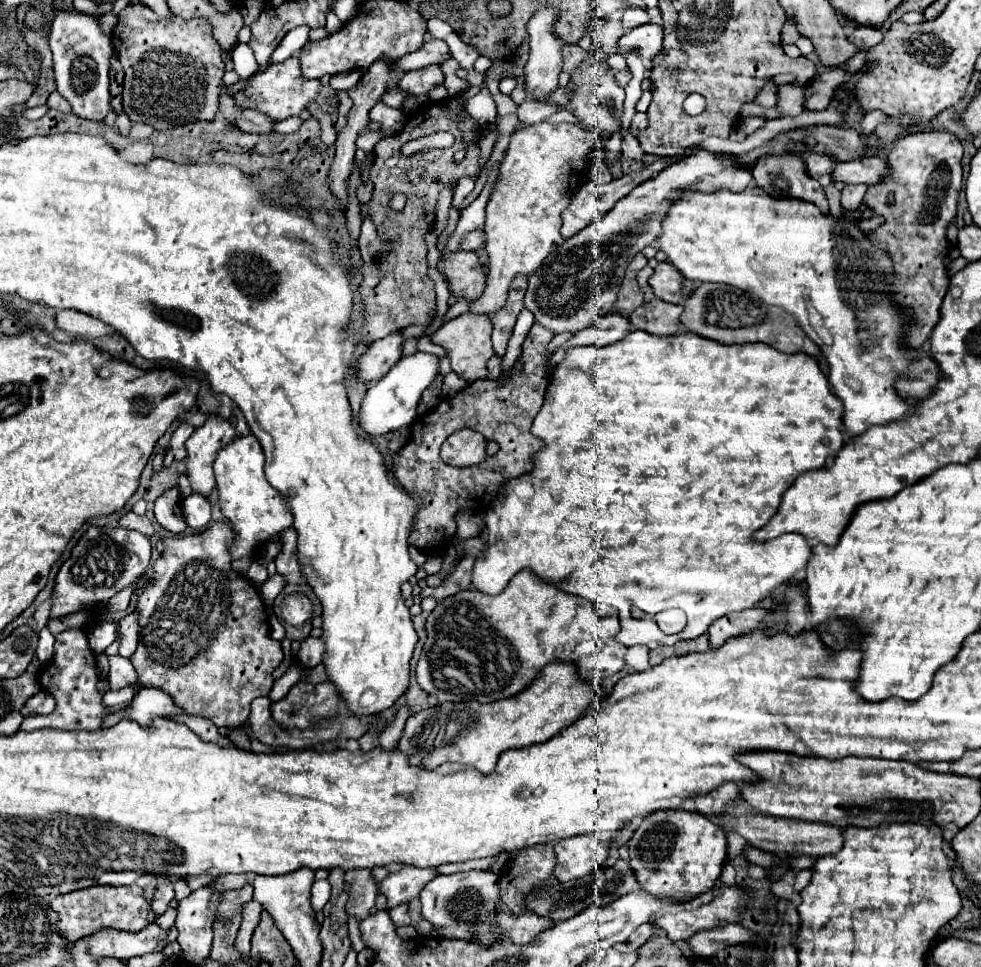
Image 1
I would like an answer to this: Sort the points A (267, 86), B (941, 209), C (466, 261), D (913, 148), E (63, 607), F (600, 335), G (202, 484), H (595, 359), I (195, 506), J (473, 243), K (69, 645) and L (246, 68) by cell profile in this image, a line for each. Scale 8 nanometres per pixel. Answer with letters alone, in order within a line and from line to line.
A
B D
C
E
F
G
H
I
J
K
L

